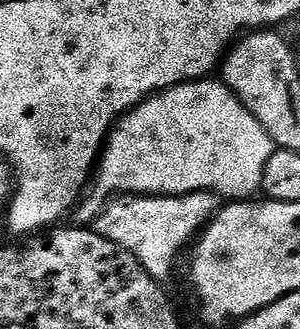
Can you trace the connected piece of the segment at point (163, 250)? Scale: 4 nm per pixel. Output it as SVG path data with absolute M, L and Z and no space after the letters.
M208 191L191 194L139 194L137 196L118 196L107 205L96 219L96 229L100 236L120 244L153 278L166 280L174 270L174 261L209 226L220 209L220 199Z

